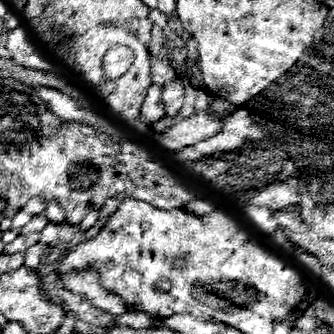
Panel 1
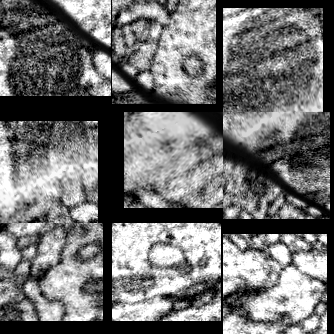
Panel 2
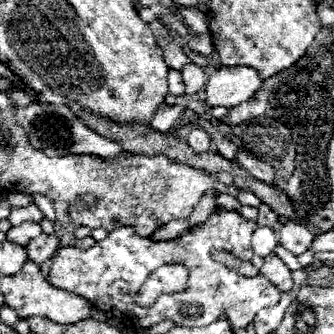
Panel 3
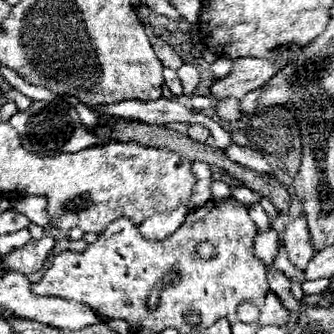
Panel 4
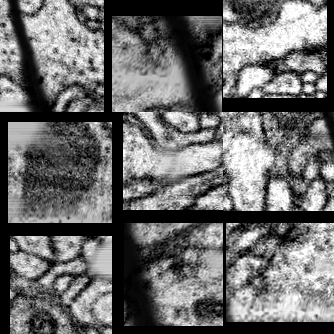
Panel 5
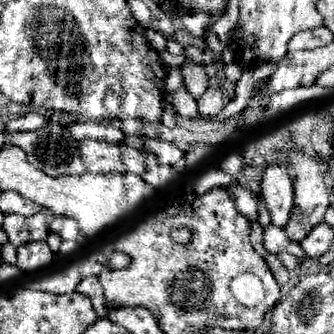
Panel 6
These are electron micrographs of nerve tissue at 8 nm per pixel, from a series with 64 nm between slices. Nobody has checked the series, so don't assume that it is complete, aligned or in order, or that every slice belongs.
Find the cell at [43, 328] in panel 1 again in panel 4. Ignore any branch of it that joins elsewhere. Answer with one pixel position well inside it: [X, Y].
[12, 290]

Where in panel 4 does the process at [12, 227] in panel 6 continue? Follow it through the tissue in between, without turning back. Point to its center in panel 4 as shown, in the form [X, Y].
[7, 222]

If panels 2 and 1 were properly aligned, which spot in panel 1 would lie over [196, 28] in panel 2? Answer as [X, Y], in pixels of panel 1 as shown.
[115, 19]

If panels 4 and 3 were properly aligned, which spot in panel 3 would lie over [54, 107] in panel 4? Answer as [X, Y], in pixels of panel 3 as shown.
[54, 110]

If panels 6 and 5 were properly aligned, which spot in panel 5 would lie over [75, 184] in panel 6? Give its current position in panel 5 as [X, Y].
[235, 32]

